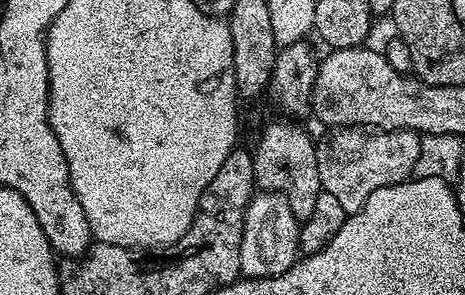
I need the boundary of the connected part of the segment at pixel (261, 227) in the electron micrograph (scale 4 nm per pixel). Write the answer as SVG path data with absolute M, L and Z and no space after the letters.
M272 191L255 194L247 205L243 240L238 246L242 275L247 279L267 279L292 269L300 258L298 238L301 232L300 220L293 215L284 196Z

